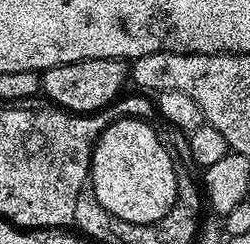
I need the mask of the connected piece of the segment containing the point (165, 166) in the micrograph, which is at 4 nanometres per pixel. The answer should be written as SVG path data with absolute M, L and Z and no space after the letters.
M125 117L109 125L96 143L90 160L88 185L96 191L96 199L106 208L106 212L113 220L128 223L156 223L156 219L164 219L164 215L168 215L168 211L176 199L178 188L174 170L175 158L170 157L165 143L158 138L154 127L151 122Z

